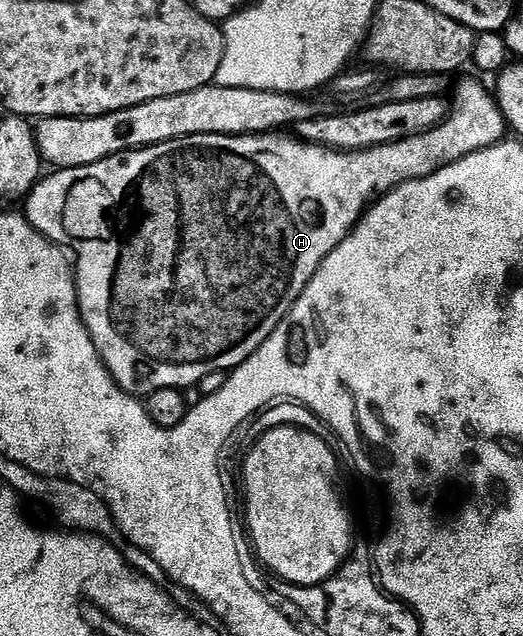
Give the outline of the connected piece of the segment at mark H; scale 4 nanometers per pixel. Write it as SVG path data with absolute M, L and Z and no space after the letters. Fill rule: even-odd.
M463 82L458 86L459 83L453 90L455 102L453 98L449 115L438 129L372 150L331 151L265 134L202 134L169 140L156 146L145 146L141 150L126 150L97 164L68 170L56 169L51 175L48 173L40 177L38 184L25 199L25 217L38 234L73 255L75 290L79 293L79 315L83 317L83 323L91 334L103 367L111 374L111 379L119 385L120 390L132 396L146 396L158 390L183 390L187 386L195 388L201 380L205 380L205 376L213 372L236 370L249 355L261 348L261 344L273 333L277 324L281 324L281 320L291 311L309 280L313 280L317 268L321 268L325 256L329 256L329 252L333 252L337 244L349 237L351 229L357 225L376 196L385 195L403 182L429 176L473 152L481 152L504 141L505 123L503 114L495 103L494 93L488 87L486 90L479 82Z

